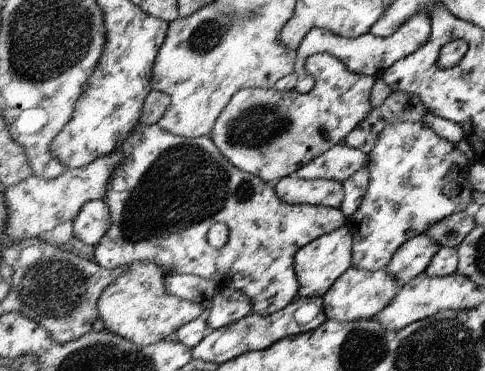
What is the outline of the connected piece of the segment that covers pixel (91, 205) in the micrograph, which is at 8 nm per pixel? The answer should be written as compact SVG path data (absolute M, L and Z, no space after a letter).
M106 200L88 202L75 222L76 236L84 243L97 247L112 228L113 218Z

